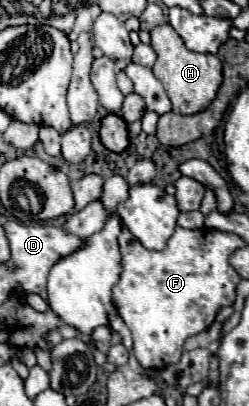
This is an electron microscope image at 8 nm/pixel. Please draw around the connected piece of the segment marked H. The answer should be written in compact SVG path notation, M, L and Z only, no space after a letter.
M168 23L154 27L150 31L150 39L152 39L152 49L158 55L158 59L154 63L154 77L164 85L164 89L172 101L172 111L182 113L182 115L194 115L194 113L206 109L222 83L220 59L210 53L194 53L194 51L186 49L182 37Z

